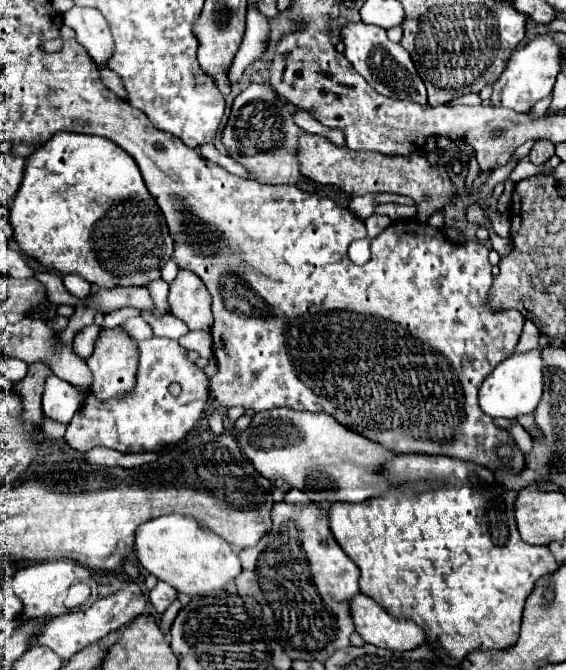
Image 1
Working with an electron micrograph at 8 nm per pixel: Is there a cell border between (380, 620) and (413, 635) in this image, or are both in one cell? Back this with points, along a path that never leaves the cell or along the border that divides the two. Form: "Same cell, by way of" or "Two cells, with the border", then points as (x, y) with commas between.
Same cell, by way of (393, 636)

